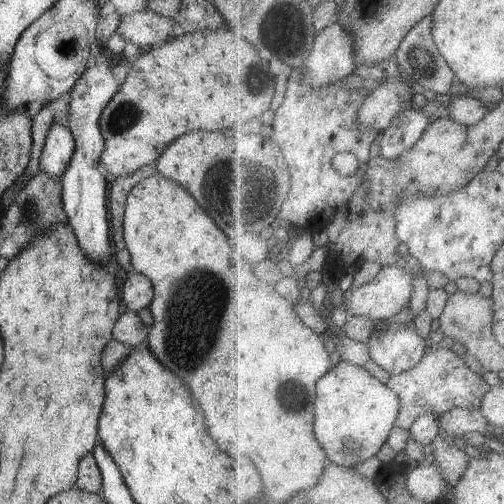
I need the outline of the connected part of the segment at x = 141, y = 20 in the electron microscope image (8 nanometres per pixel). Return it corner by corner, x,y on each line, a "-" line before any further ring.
146,8
144,11
123,15
122,23
116,32
121,34
126,42
134,43
140,48
158,48
174,38
172,26
175,23
174,19
154,14

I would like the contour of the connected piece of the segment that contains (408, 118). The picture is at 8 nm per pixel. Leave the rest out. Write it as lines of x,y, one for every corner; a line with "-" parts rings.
408,108
401,112
400,126
388,127
382,134
381,153
395,161
406,151
422,140
426,129
431,125
430,115
422,109

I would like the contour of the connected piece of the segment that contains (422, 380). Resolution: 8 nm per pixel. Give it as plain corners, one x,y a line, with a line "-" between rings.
439,346
432,349
426,355
426,358
411,371
404,371
399,375
391,375
387,382
390,388
393,388
401,396
402,410
400,418
397,420
397,426
406,430
411,430
414,423
421,418
422,415
435,414
444,415
448,411
455,408
482,408
486,394
488,394
494,386
488,384
480,373
474,372
468,364
466,358
458,356
454,350
444,349

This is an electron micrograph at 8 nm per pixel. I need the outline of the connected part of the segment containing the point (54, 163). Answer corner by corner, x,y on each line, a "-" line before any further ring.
53,122
47,132
39,158
40,170
60,179
76,148
74,137
67,126

